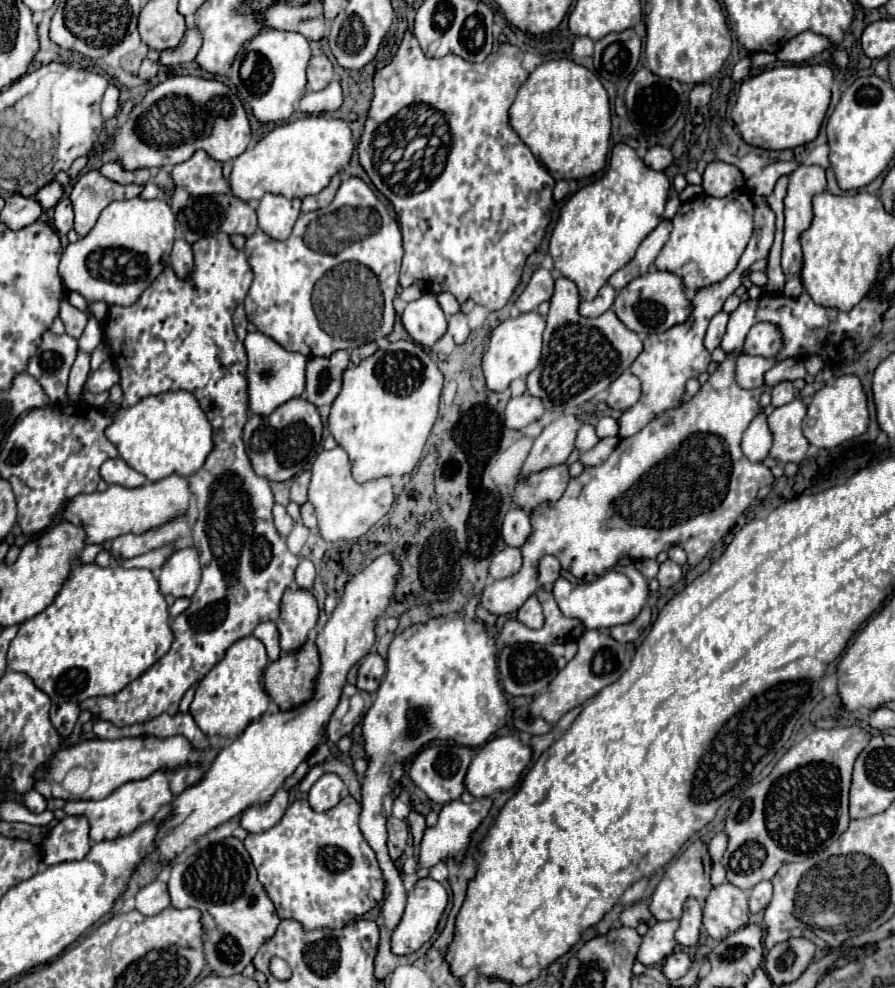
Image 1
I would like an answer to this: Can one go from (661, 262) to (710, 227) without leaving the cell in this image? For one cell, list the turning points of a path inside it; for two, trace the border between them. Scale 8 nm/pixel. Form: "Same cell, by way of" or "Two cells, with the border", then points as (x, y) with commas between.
Same cell, by way of (709, 236)

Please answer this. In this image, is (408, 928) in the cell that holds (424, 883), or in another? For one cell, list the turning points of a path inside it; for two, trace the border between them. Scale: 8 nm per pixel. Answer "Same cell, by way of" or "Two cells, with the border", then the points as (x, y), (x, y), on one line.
Same cell, by way of (433, 888), (419, 912)

